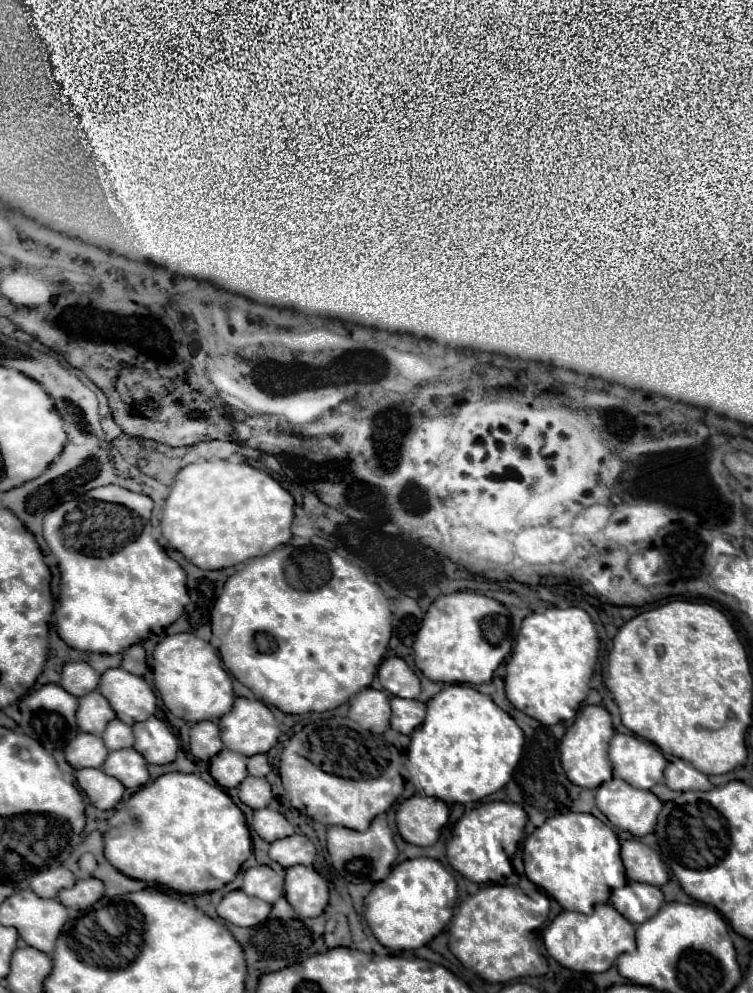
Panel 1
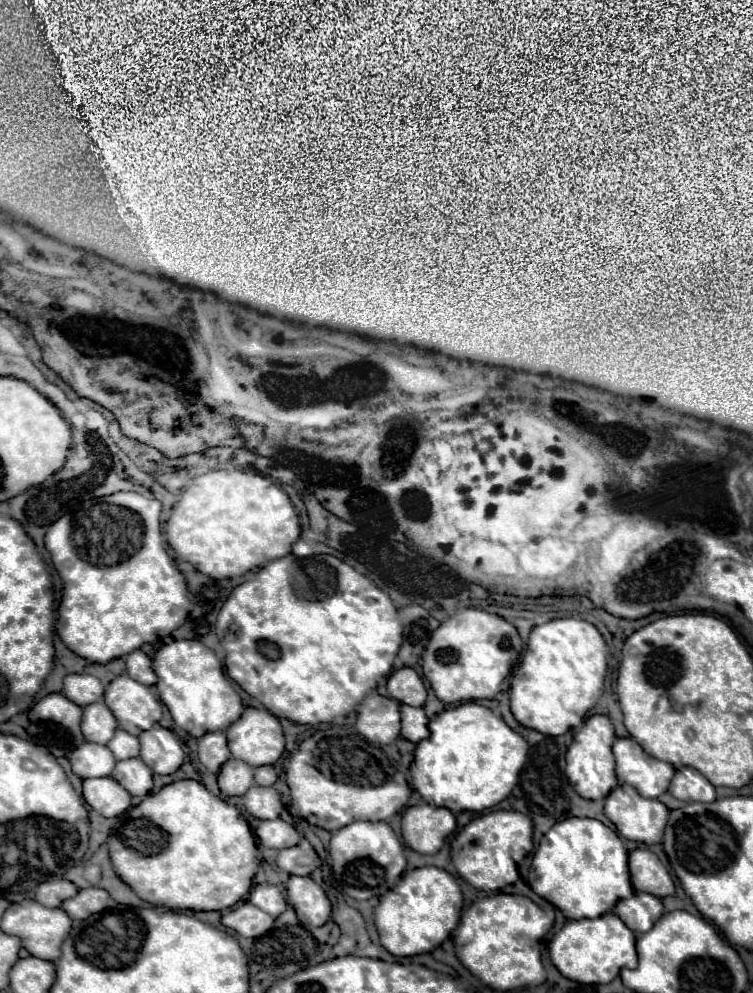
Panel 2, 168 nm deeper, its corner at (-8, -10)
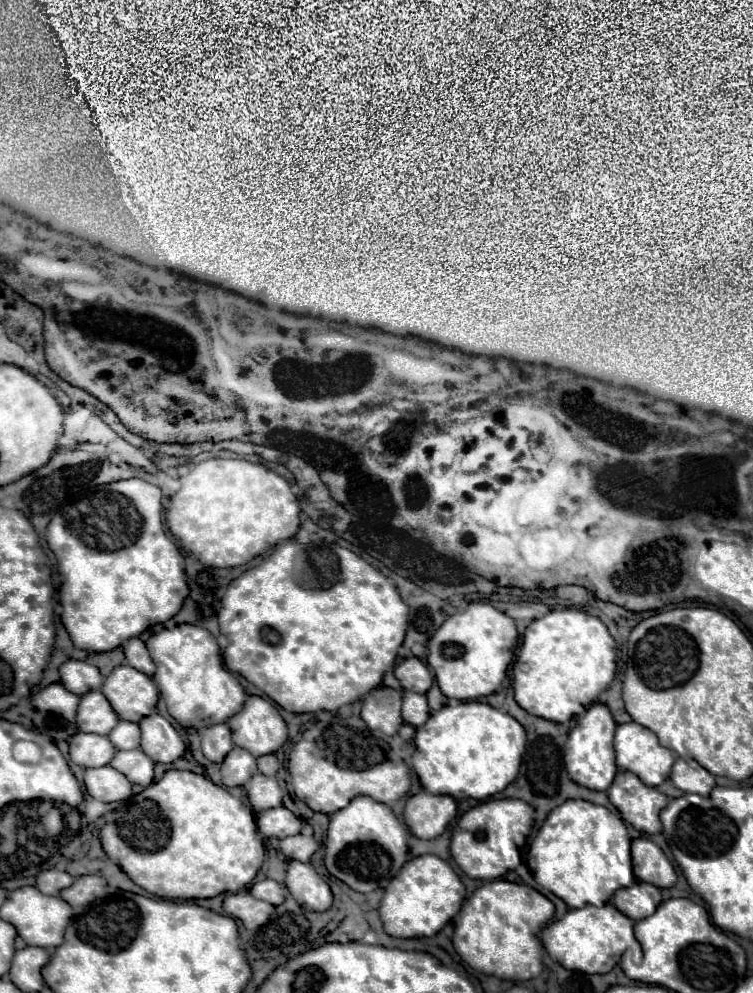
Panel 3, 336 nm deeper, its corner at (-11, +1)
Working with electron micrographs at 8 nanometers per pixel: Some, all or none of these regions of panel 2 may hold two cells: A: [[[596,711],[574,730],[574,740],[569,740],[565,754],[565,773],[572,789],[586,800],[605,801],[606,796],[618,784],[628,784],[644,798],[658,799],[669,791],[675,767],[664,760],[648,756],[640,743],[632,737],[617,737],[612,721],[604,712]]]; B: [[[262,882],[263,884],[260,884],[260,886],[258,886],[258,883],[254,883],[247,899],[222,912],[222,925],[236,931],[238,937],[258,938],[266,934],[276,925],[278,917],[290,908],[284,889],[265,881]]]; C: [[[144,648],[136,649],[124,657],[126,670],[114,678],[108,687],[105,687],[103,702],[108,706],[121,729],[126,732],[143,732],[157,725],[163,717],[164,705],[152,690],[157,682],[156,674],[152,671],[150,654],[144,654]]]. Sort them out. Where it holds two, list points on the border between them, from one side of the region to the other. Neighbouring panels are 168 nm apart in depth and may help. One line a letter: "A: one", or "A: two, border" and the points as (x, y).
A: two, border (616, 736), (611, 745), (611, 751), (614, 756), (614, 772), (617, 782)
B: two, border (247, 898), (253, 905), (263, 909), (276, 920)
C: two, border (124, 673), (138, 681), (151, 688)

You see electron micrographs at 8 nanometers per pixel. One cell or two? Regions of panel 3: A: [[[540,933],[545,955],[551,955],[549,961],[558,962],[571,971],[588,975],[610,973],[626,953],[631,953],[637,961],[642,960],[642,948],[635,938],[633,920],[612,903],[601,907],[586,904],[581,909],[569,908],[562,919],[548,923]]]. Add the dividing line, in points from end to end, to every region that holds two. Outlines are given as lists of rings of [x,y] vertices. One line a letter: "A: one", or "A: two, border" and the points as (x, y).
A: one

